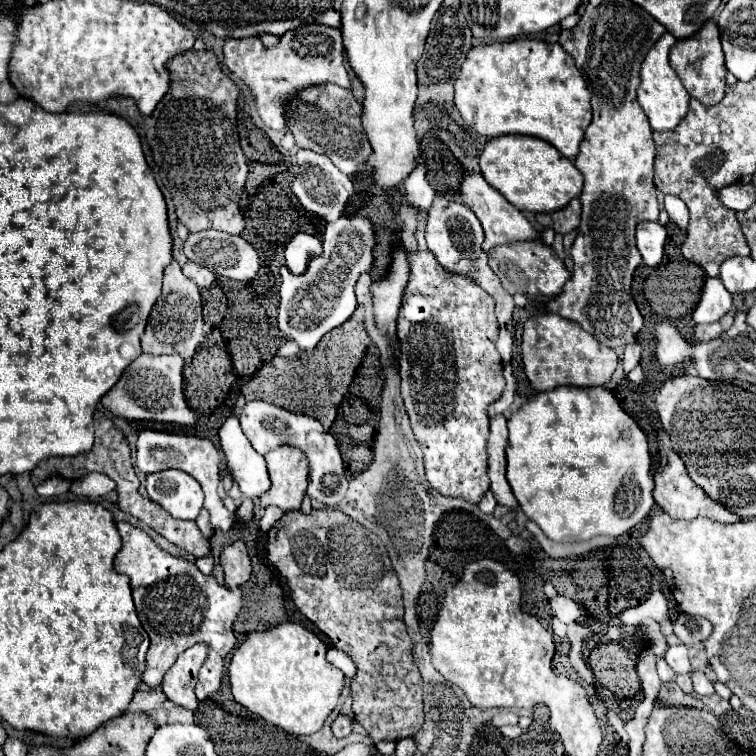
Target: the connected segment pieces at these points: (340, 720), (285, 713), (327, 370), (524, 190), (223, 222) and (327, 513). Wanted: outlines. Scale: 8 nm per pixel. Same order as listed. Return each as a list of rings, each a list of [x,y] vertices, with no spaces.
[[[338,714],[336,716],[336,720],[332,722],[332,732],[334,732],[334,736],[336,738],[344,738],[344,736],[348,736],[350,732],[352,732],[352,718],[350,716],[346,716],[346,714]]]
[[[284,622],[264,632],[250,632],[246,640],[234,650],[228,670],[234,700],[240,706],[250,710],[252,714],[258,714],[268,724],[280,726],[282,730],[296,736],[318,732],[338,704],[338,696],[344,688],[344,674],[326,660],[326,644],[314,632],[294,622]]]
[[[356,308],[352,318],[346,320],[340,328],[336,328],[336,332],[328,332],[328,336],[324,336],[314,350],[302,352],[294,358],[278,358],[278,356],[272,358],[242,388],[244,398],[246,400],[266,400],[280,408],[300,412],[306,416],[314,416],[328,430],[336,418],[336,410],[342,398],[348,394],[348,386],[370,344],[370,338],[362,326],[362,320],[364,320],[364,310]]]
[[[506,134],[488,140],[480,154],[480,170],[488,184],[522,212],[556,212],[582,192],[582,176],[572,160],[534,136]]]
[[[186,50],[168,60],[170,90],[158,102],[150,116],[142,116],[132,98],[108,98],[98,102],[100,110],[120,112],[136,118],[146,134],[152,158],[162,170],[164,186],[172,194],[176,216],[190,232],[216,228],[228,234],[244,230],[240,214],[240,194],[248,174],[248,158],[244,156],[236,130],[236,102],[240,88],[222,72],[214,52]]]
[[[312,510],[310,514],[302,514],[302,512],[288,512],[284,514],[268,532],[268,560],[278,568],[278,572],[286,578],[286,584],[290,588],[290,594],[292,594],[292,600],[296,604],[296,608],[310,620],[314,622],[330,640],[332,644],[346,652],[352,662],[356,664],[356,676],[352,678],[352,698],[354,698],[354,718],[358,716],[358,722],[366,728],[366,732],[370,734],[370,738],[376,742],[380,740],[392,740],[392,742],[398,742],[402,738],[410,738],[414,732],[418,732],[424,724],[424,712],[422,712],[422,676],[414,664],[414,658],[412,658],[412,640],[410,636],[406,634],[406,626],[404,626],[404,620],[402,620],[402,590],[398,586],[398,576],[390,564],[390,558],[388,558],[388,552],[382,544],[382,540],[368,532],[368,528],[360,526],[356,520],[352,520],[350,516],[338,512],[338,510]]]

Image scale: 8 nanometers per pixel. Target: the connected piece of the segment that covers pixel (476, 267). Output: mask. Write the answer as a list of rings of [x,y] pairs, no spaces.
[[[454,200],[432,202],[432,206],[428,210],[428,222],[426,222],[426,242],[428,242],[428,250],[438,258],[438,262],[444,268],[448,268],[450,272],[456,272],[456,274],[468,274],[470,278],[474,278],[474,282],[478,282],[480,288],[484,288],[490,296],[494,296],[497,322],[500,327],[505,326],[512,318],[514,300],[502,288],[498,276],[488,268],[486,252],[482,252],[484,232],[482,232],[482,226],[480,226],[476,214],[470,208],[466,208],[464,204],[454,202]]]

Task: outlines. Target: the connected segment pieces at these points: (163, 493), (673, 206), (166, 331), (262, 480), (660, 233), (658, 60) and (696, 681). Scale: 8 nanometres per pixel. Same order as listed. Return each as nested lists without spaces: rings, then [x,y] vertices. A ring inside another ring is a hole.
[[[162,470],[148,474],[146,494],[170,516],[180,520],[196,520],[204,504],[204,492],[200,484],[182,470]]]
[[[666,196],[664,208],[666,208],[670,220],[672,220],[678,228],[686,230],[686,226],[688,226],[688,208],[686,208],[686,204],[684,204],[682,200],[678,200],[676,196]]]
[[[170,262],[164,268],[164,286],[162,294],[156,300],[146,330],[142,334],[142,350],[148,354],[180,354],[182,358],[190,358],[198,344],[204,340],[202,332],[202,302],[200,302],[200,292],[198,286],[186,278],[178,266],[178,262]]]
[[[234,414],[222,424],[218,436],[220,436],[220,446],[226,454],[228,470],[232,472],[240,490],[248,498],[260,498],[264,492],[268,492],[270,476],[266,460],[264,456],[256,454]]]
[[[640,222],[636,228],[636,244],[646,266],[658,266],[664,256],[666,228],[658,222]]]
[[[666,32],[648,50],[648,54],[642,62],[642,68],[640,68],[640,86],[638,86],[640,106],[644,108],[650,124],[652,124],[652,130],[672,130],[672,128],[676,128],[676,124],[680,124],[682,116],[686,116],[686,112],[688,112],[690,96],[668,62],[668,52],[670,52],[674,42],[676,42],[676,38],[670,32]]]
[[[692,670],[690,676],[692,676],[694,692],[698,692],[698,694],[702,694],[702,696],[710,696],[710,694],[714,694],[714,686],[712,686],[712,682],[710,682],[702,672]]]

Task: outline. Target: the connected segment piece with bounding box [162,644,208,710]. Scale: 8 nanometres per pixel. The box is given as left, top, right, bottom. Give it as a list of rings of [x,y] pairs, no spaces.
[[[196,644],[178,656],[176,664],[164,674],[162,680],[162,692],[170,702],[188,710],[196,710],[198,700],[194,696],[194,686],[198,670],[204,664],[206,656],[208,656],[206,644]]]

